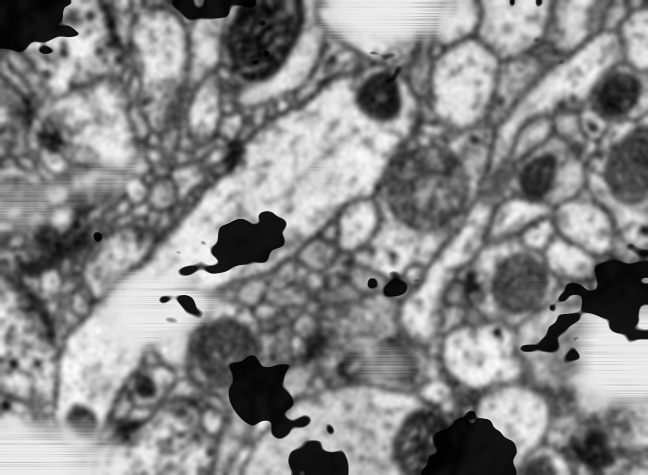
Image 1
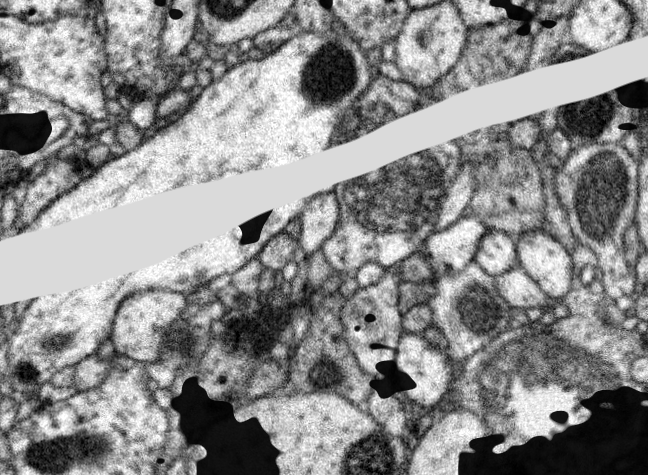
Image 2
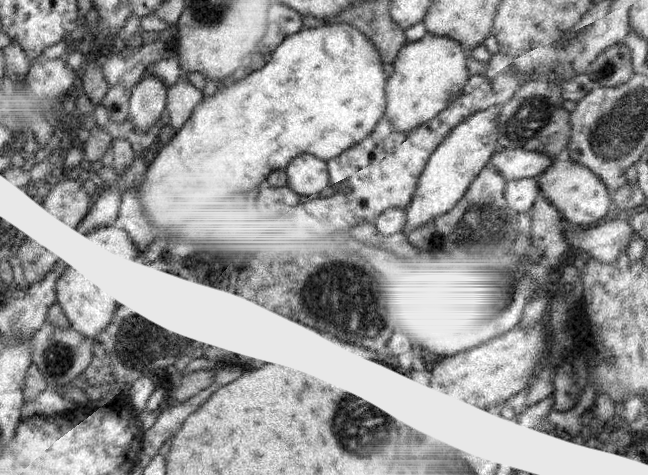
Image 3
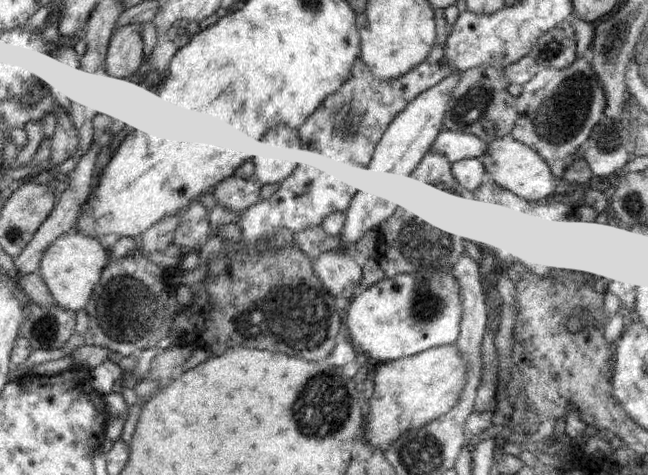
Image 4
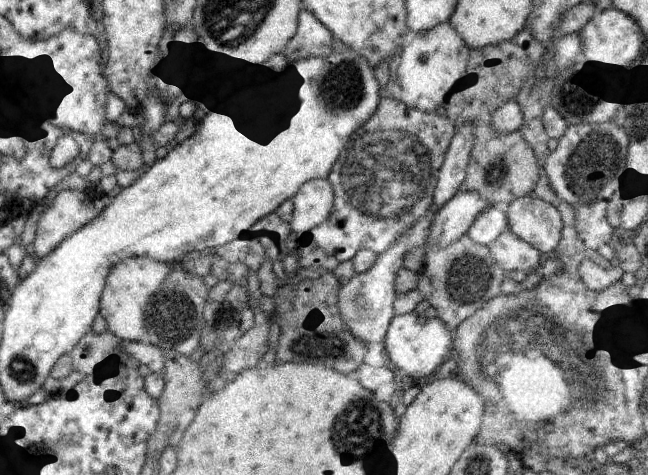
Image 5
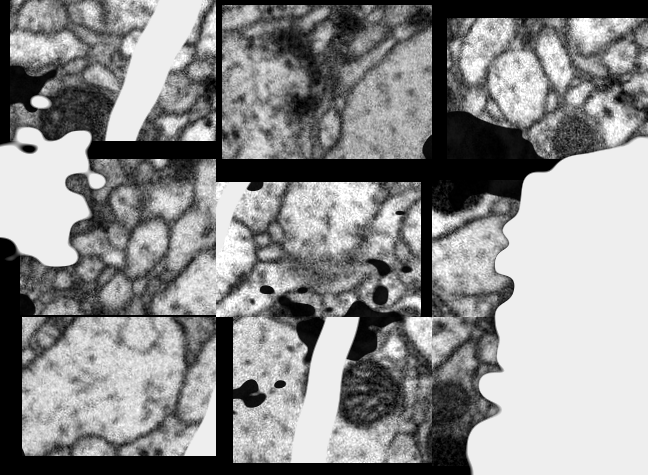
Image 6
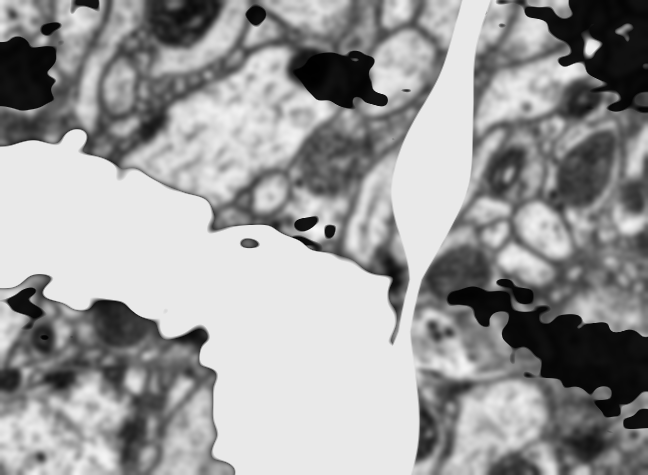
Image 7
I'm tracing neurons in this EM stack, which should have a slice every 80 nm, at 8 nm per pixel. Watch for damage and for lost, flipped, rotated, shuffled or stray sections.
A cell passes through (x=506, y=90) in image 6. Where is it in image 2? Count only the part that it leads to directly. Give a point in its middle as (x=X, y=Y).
(x=148, y=315)

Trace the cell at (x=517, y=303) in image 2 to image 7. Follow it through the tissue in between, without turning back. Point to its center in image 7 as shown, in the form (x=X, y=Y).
(x=517, y=261)

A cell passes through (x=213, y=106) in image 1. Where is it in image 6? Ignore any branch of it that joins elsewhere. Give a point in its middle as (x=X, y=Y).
(x=150, y=239)

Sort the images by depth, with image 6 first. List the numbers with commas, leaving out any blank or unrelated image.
6, 3, 4, 7, 1, 5, 2

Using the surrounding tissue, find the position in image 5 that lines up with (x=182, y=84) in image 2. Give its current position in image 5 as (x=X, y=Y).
(x=189, y=107)

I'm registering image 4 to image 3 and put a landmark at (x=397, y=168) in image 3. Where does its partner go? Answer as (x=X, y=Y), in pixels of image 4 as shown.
(x=347, y=147)

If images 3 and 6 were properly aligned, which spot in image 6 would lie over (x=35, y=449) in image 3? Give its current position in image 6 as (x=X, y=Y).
(x=238, y=62)

